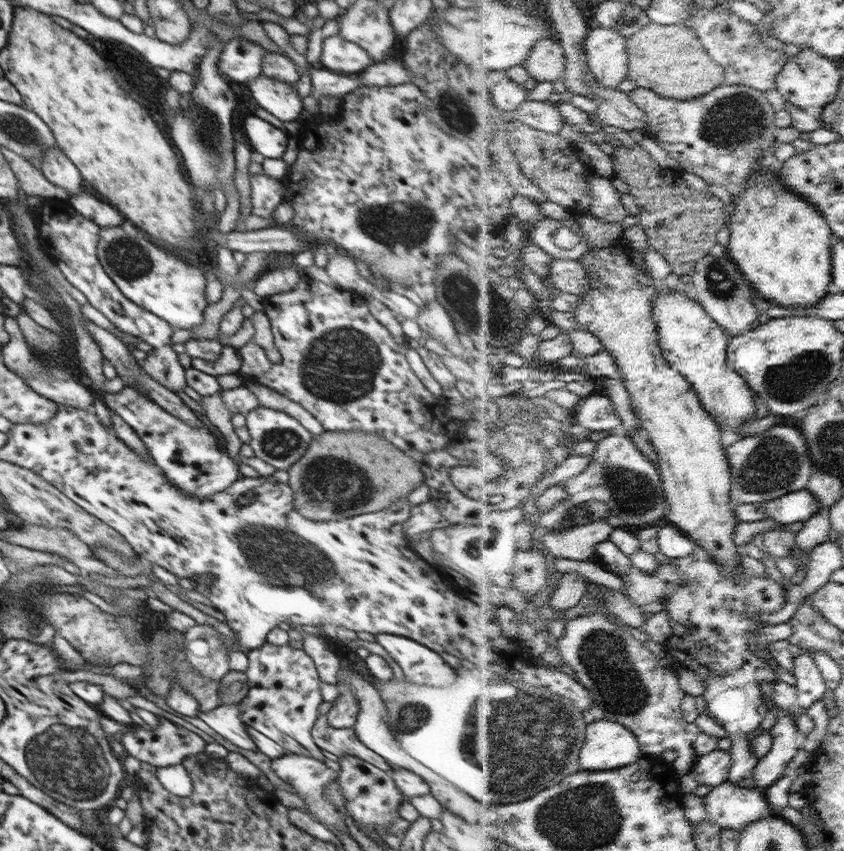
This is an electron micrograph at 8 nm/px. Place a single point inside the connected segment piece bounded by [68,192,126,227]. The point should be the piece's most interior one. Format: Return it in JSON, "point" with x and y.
{"point":[103,214]}

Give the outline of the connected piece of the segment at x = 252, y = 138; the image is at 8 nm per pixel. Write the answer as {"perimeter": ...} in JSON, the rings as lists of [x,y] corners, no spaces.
{"perimeter":[[[248,116],[244,120],[246,138],[250,148],[264,158],[281,159],[286,151],[289,136],[280,128],[273,126],[266,120]]]}

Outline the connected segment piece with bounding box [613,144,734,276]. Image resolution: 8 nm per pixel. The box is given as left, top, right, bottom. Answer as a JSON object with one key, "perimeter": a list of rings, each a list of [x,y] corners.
{"perimeter":[[[640,144],[635,147],[622,145],[615,151],[616,177],[623,179],[636,195],[642,209],[641,223],[648,233],[650,245],[666,256],[674,266],[674,273],[692,276],[697,264],[712,252],[717,242],[721,242],[718,232],[730,224],[734,209],[715,193],[692,188],[686,182],[683,170],[662,168]]]}

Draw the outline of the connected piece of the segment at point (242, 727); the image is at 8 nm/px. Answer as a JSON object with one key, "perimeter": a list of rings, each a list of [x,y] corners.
{"perimeter":[[[240,702],[237,704],[219,704],[216,708],[206,712],[199,710],[198,716],[214,732],[218,732],[234,746],[244,748],[244,750],[257,751],[257,746],[248,734],[247,725],[241,719],[241,708]]]}

